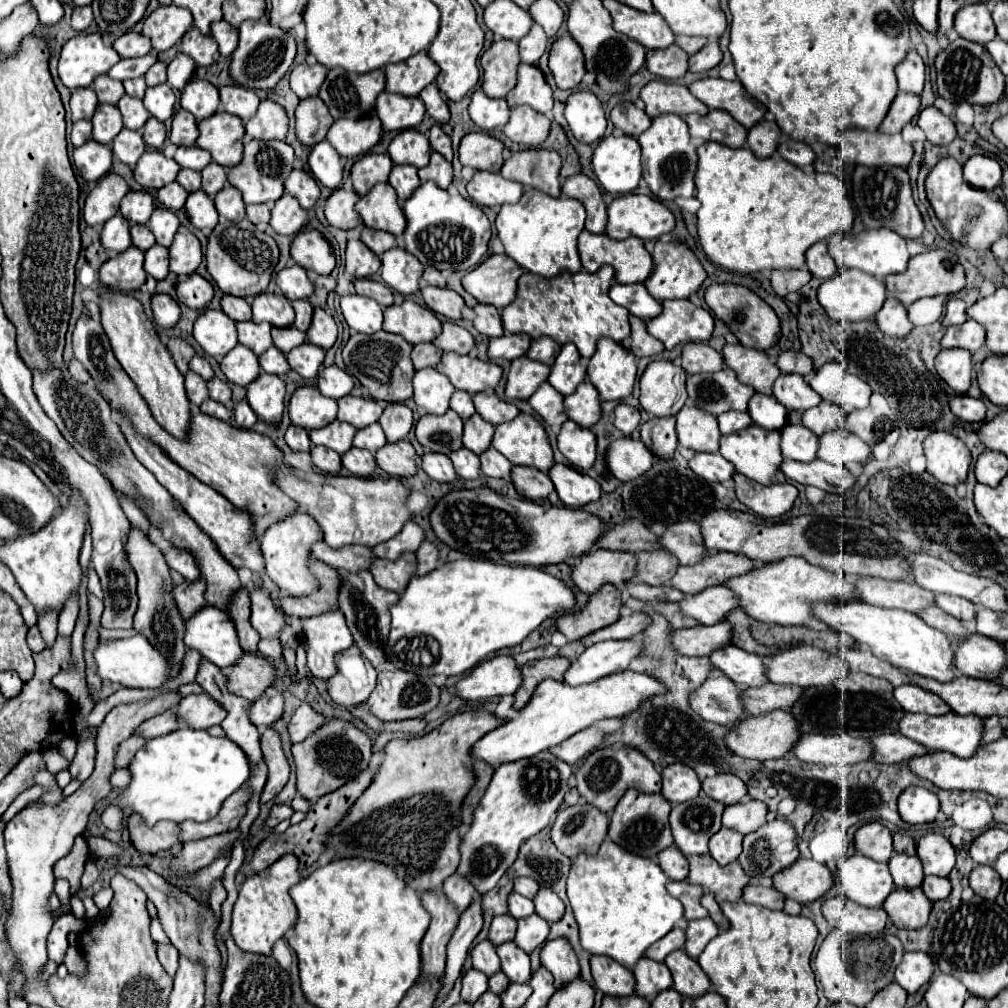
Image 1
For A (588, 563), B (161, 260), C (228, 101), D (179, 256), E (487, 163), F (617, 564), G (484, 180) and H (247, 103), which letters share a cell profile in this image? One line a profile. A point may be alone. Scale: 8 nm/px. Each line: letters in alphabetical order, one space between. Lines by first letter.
A F
B
C H
D
E
G

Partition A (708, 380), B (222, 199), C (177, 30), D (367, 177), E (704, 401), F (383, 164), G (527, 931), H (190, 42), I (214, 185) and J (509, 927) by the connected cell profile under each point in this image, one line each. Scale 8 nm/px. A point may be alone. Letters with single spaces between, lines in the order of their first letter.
A E
B
C
D F
G
H
I
J

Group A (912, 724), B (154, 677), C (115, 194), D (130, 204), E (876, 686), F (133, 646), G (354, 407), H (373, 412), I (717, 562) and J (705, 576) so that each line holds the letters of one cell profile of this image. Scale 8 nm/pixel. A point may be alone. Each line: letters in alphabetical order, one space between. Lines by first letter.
A
B F
C
D
E
G H
I J

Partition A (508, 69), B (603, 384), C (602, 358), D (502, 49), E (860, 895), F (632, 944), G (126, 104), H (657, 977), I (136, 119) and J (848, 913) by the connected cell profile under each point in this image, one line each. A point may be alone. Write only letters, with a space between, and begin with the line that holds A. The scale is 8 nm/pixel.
A D
B C
E
F
G I
H
J

